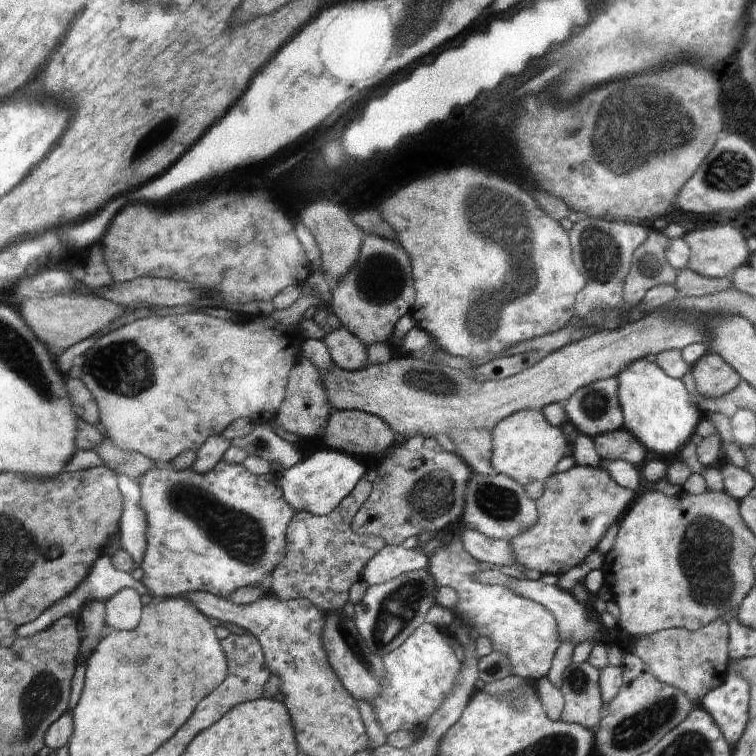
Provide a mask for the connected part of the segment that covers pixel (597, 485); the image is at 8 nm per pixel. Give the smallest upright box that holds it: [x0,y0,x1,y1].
[512,466,632,576]

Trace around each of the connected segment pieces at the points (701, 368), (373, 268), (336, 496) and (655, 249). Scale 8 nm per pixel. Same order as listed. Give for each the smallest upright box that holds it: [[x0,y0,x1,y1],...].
[[692,351,740,399],[332,235,414,345],[277,448,366,516],[622,228,677,315]]

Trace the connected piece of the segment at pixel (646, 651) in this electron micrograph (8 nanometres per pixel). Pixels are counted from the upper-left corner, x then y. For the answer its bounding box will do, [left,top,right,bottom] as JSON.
[626,619,730,705]

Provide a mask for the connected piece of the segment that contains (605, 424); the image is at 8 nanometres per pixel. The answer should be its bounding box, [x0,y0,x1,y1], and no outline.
[564,377,624,438]

